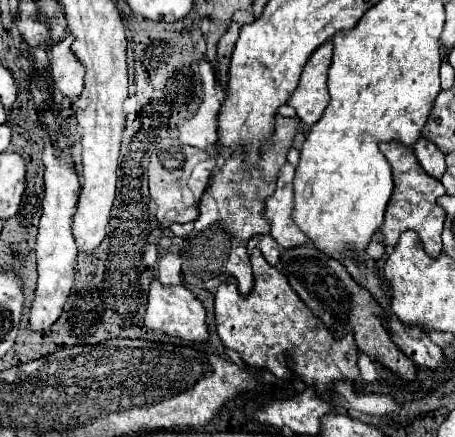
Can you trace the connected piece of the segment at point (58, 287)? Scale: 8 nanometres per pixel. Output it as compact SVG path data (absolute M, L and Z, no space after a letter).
M45 139L43 151L45 165L45 199L43 199L43 215L39 221L37 235L37 271L39 281L35 289L35 299L29 309L29 329L41 333L55 323L63 311L67 295L73 285L73 269L77 263L77 245L71 235L71 217L75 213L75 203L79 195L79 179L71 167L71 159L67 155L55 155L51 143Z

